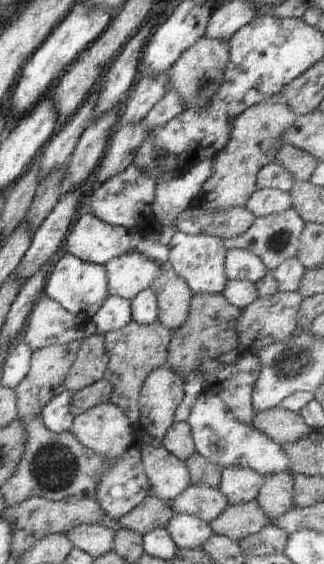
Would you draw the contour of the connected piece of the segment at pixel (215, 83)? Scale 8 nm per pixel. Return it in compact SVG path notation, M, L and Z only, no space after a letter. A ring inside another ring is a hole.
M203 36L196 44L193 44L186 52L181 54L181 57L171 66L168 71L168 86L167 91L171 90L178 95L185 109L192 109L196 112L198 109L205 109L216 98L217 92L220 92L221 84L223 84L224 73L228 68L229 63L229 48L227 41L217 41L207 39Z

